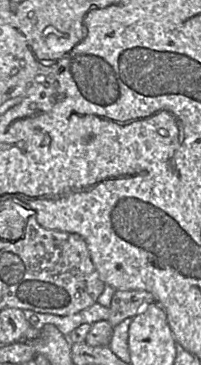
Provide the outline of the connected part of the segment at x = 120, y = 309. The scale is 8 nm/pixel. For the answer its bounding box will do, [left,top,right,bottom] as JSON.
[109,290,154,328]

